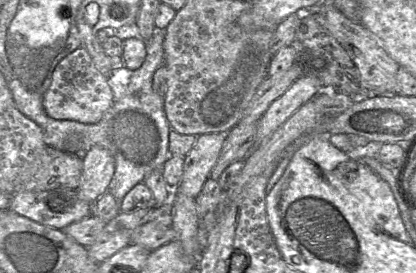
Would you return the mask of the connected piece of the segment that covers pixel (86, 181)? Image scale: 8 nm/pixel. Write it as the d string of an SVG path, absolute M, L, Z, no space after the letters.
M101 146L91 147L81 157L83 169L76 192L80 199L93 204L108 191L115 172L115 161Z

